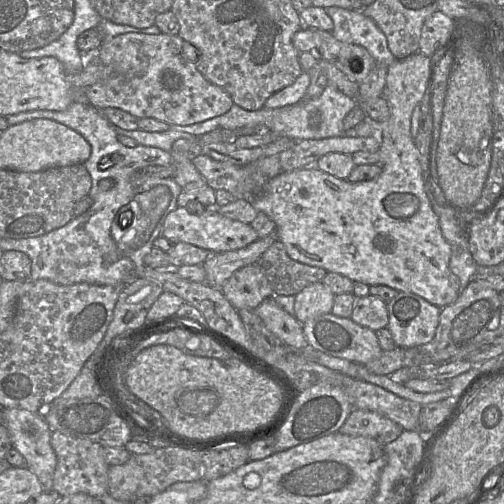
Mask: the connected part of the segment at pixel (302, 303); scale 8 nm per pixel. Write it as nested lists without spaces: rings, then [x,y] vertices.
[[[323,282],[313,283],[295,295],[294,316],[303,324],[316,315],[331,313],[334,296]]]

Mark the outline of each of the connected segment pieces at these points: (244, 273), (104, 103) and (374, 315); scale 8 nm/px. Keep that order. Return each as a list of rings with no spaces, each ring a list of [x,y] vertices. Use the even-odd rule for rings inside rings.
[[[257,264],[236,270],[225,281],[221,291],[236,310],[255,310],[265,298],[274,296],[269,281]]]
[[[124,33],[114,37],[103,35],[99,50],[92,54],[94,60],[102,64],[102,79],[86,88],[88,103],[100,110],[115,107],[138,119],[154,118],[168,124],[184,126],[225,114],[234,104],[230,94],[206,79],[196,65],[185,58],[182,52],[183,41],[178,35],[164,33]]]
[[[371,294],[356,297],[350,318],[373,331],[385,328],[389,320],[387,304],[381,298]]]

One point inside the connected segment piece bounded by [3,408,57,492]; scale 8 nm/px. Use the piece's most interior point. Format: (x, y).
(31, 435)

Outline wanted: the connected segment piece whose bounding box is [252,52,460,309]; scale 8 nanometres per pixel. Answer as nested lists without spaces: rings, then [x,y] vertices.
[[[417,52],[403,59],[395,59],[388,66],[386,85],[382,97],[388,102],[390,116],[385,122],[381,123],[379,153],[381,157],[382,171],[376,178],[368,181],[351,182],[347,179],[337,178],[313,165],[283,172],[275,176],[269,181],[266,189],[260,195],[252,199],[252,204],[257,212],[264,212],[274,221],[276,224],[278,240],[284,244],[288,256],[293,260],[310,266],[323,268],[327,272],[341,274],[354,282],[365,283],[369,286],[385,285],[396,289],[397,291],[410,292],[424,298],[441,309],[456,301],[460,295],[460,284],[458,278],[453,274],[449,267],[451,247],[442,234],[438,216],[434,212],[429,197],[427,196],[426,179],[419,161],[419,152],[410,133],[412,112],[415,107],[421,103],[426,90],[428,92],[428,83],[433,64],[434,63],[431,62],[429,57]]]

